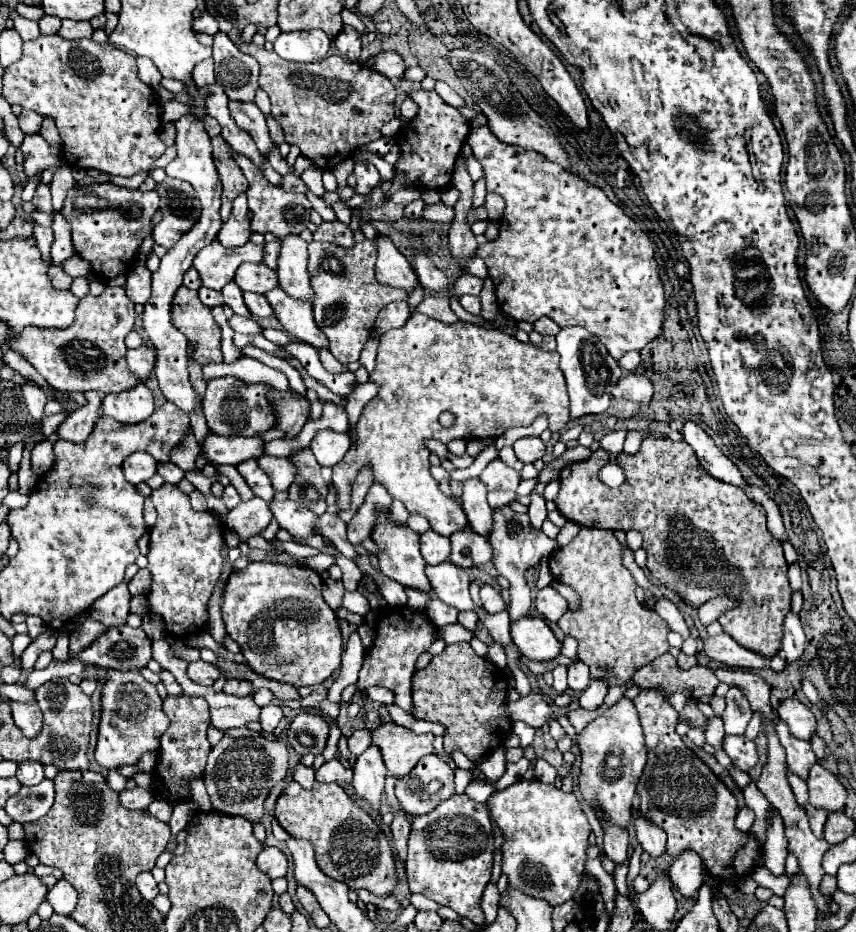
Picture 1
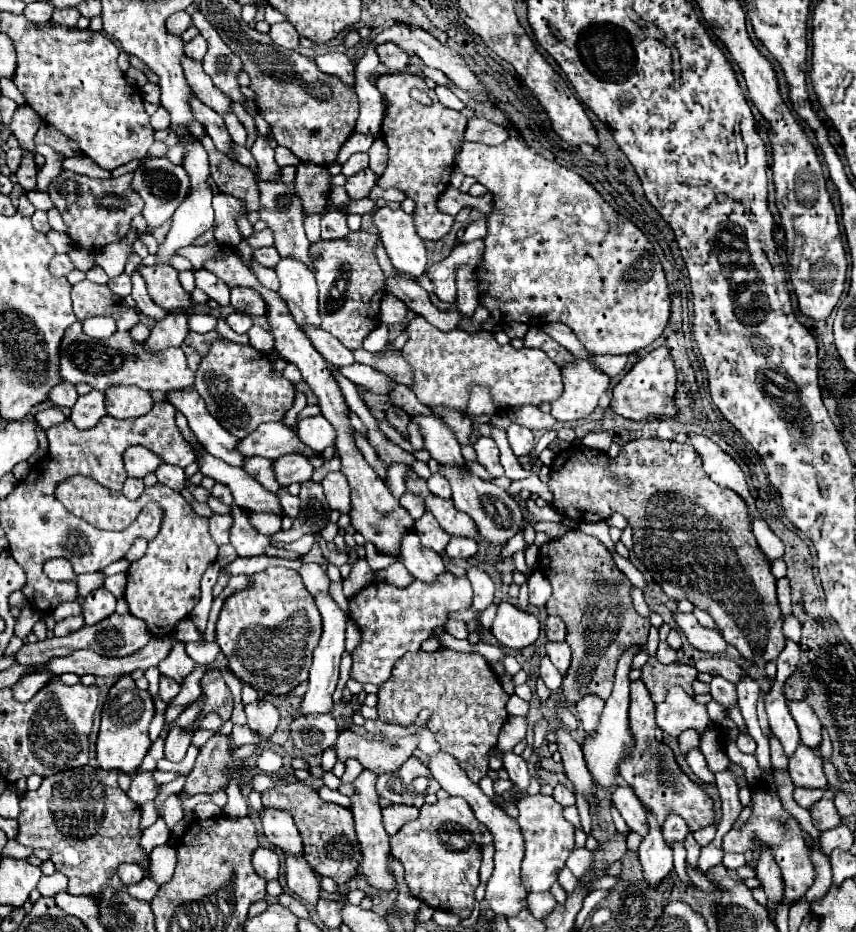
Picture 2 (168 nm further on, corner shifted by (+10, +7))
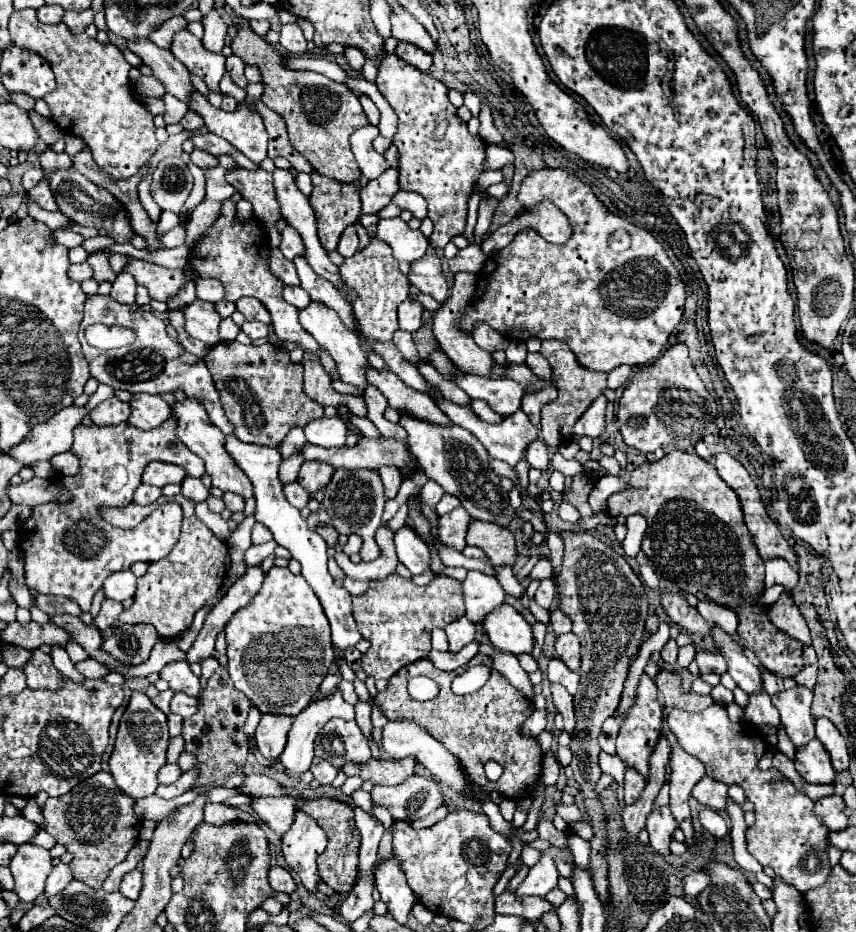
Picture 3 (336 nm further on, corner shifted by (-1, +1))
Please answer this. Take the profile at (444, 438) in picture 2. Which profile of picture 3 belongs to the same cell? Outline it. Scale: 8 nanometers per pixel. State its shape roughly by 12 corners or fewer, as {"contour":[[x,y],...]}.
{"contour":[[369,369],[367,381],[397,411],[451,427],[449,417],[425,393],[397,375]]}

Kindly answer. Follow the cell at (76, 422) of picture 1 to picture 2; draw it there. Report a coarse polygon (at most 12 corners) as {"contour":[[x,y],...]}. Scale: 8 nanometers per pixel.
{"contour":[[104,393],[78,397],[70,421],[92,429],[106,415]]}

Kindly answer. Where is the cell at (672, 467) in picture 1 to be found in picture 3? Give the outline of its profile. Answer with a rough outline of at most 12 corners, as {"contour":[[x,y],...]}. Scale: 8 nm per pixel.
{"contour":[[671,451],[609,515],[647,519],[643,551],[683,593],[729,605],[775,675],[803,645],[775,629],[735,491]]}

